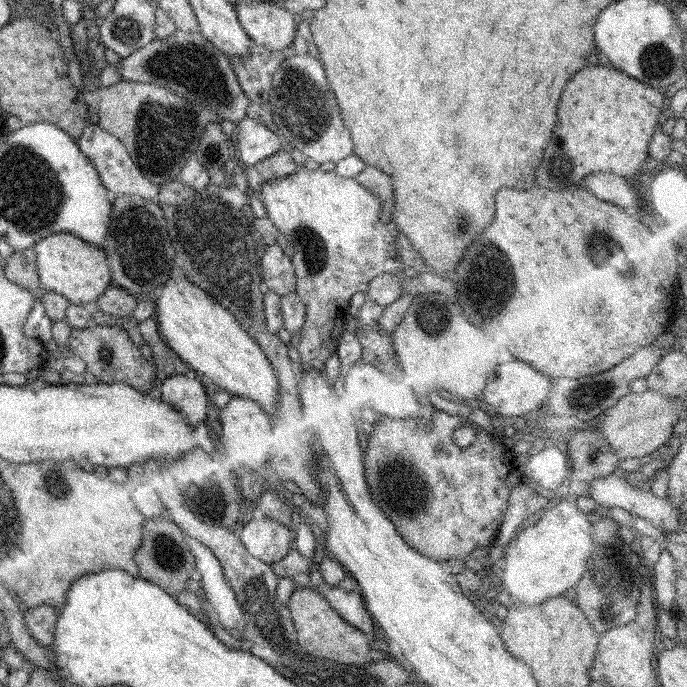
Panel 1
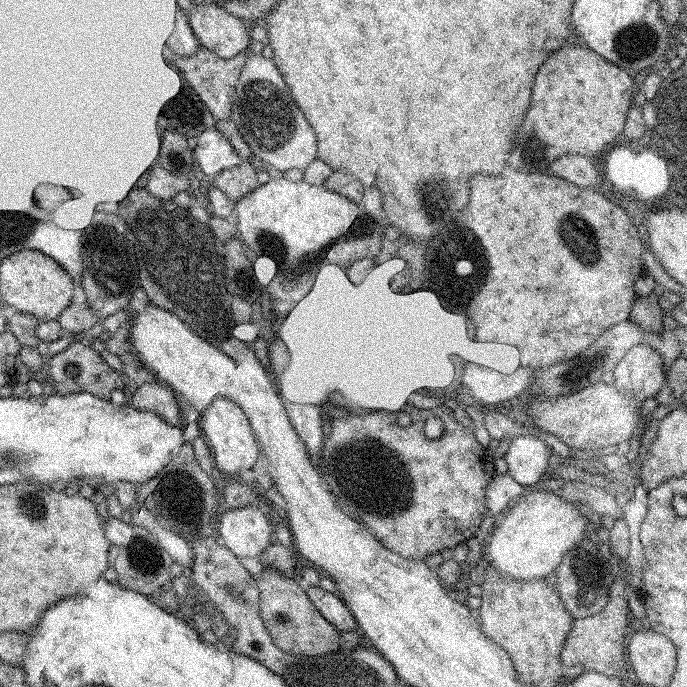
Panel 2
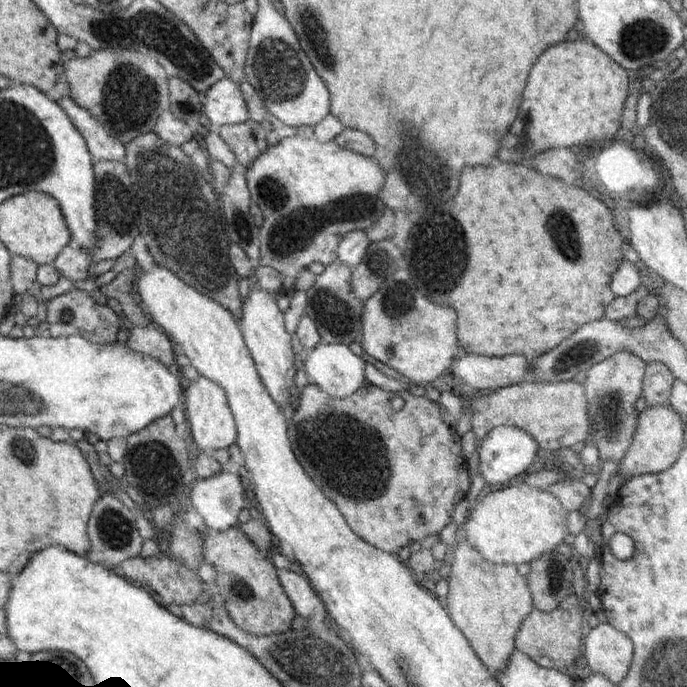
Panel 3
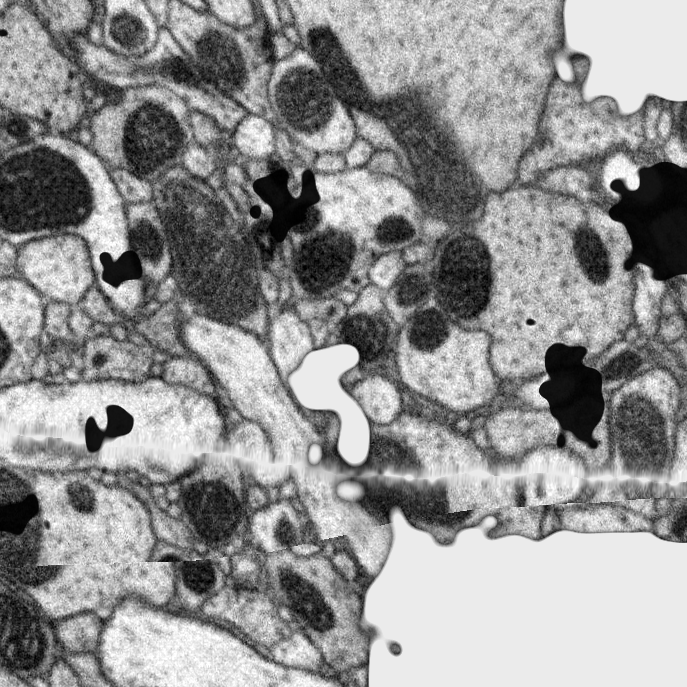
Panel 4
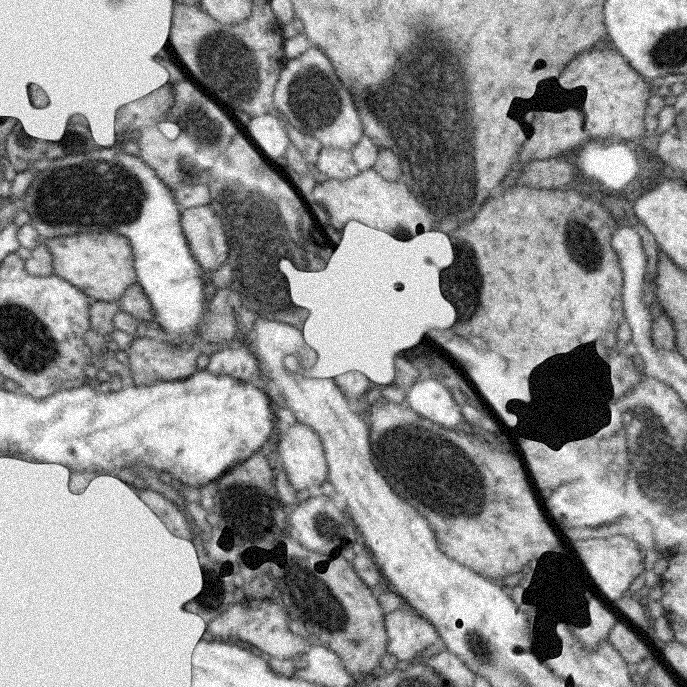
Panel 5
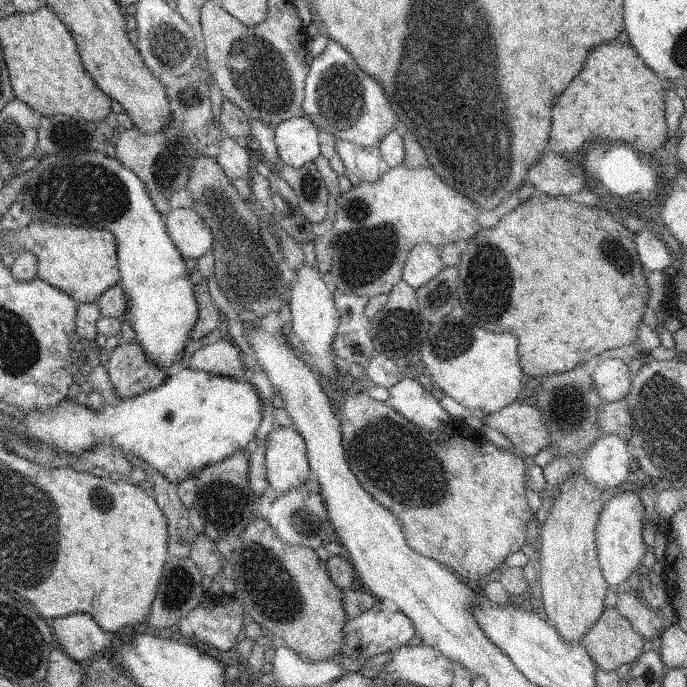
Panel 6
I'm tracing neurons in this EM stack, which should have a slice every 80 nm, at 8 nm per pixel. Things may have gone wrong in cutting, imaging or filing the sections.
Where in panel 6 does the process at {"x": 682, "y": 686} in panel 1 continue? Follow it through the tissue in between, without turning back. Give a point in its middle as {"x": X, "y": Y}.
{"x": 676, "y": 648}

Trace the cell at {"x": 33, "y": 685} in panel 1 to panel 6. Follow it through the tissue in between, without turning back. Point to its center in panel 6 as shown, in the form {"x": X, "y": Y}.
{"x": 65, "y": 676}

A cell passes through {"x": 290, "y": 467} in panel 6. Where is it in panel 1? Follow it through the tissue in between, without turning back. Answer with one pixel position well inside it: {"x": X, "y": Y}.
{"x": 245, "y": 431}

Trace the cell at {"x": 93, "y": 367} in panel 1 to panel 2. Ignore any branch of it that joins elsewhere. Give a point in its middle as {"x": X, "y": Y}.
{"x": 80, "y": 369}

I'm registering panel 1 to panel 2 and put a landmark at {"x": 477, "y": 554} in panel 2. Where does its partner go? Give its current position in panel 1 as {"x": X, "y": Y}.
{"x": 505, "y": 563}

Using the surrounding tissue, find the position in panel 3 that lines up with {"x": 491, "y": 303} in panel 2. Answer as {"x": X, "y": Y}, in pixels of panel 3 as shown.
{"x": 472, "y": 293}

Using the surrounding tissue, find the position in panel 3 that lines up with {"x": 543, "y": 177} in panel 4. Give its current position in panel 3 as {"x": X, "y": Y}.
{"x": 521, "y": 156}

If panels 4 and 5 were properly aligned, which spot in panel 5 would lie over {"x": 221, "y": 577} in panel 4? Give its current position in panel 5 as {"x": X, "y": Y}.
{"x": 231, "y": 586}

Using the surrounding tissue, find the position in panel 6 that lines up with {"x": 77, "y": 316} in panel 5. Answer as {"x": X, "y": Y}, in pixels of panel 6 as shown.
{"x": 58, "y": 321}

